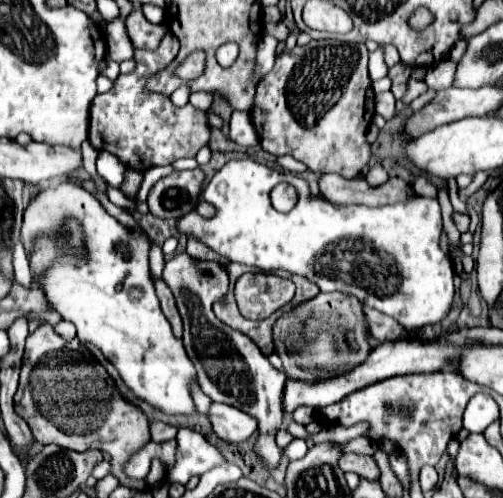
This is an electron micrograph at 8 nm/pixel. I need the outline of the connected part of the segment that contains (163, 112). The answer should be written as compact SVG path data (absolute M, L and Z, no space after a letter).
M171 29L165 31L157 49L135 49L135 71L119 75L113 89L97 95L91 103L89 141L99 151L109 151L119 157L125 167L145 171L155 165L169 165L183 157L195 157L209 141L209 127L205 119L195 119L195 107L173 107L163 95L147 95L141 91L147 77L165 69L179 51L179 39Z

